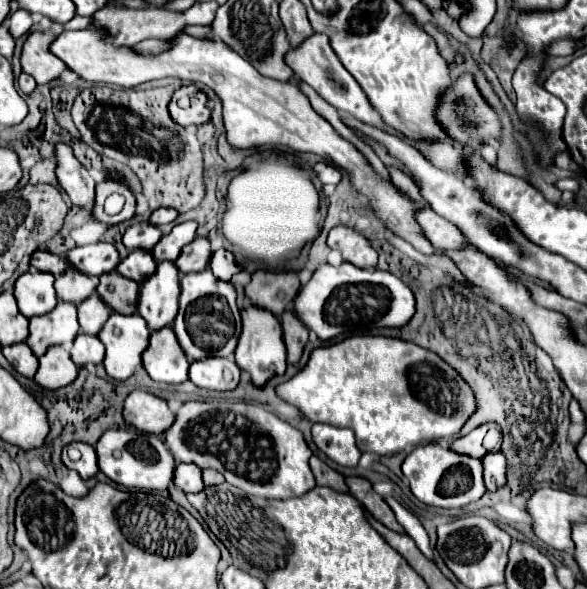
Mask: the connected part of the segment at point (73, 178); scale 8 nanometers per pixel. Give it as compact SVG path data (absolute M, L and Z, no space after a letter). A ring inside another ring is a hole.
M57 145L57 179L71 203L81 209L93 209L95 181L89 171L73 157L71 147Z

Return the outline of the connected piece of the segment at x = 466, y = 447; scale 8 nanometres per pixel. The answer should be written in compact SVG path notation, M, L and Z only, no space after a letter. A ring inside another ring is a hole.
M483 423L483 425L479 425L479 427L475 427L469 435L465 435L465 437L461 437L461 439L455 439L455 441L453 441L453 449L455 449L457 453L465 453L465 455L471 455L471 457L477 457L477 459L481 459L481 457L487 455L487 453L497 453L497 451L501 449L501 443L497 443L495 449L487 449L487 447L483 445L483 439L485 439L485 435L487 435L487 431L489 431L489 425L491 425L491 423Z

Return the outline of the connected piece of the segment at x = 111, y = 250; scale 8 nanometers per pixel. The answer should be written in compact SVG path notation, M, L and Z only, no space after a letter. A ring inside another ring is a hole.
M95 243L95 245L81 245L65 253L69 263L87 275L105 275L115 271L119 259L119 251L111 243Z

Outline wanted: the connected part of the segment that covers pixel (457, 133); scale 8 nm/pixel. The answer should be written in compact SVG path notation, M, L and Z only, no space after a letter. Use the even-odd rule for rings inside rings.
M471 73L459 75L451 87L441 91L435 119L439 121L439 125L445 129L445 133L453 141L457 141L461 145L473 145L475 151L479 151L479 147L483 143L501 141L501 121L499 121L497 113L491 109L491 105L483 99L481 91L475 85L475 77Z

